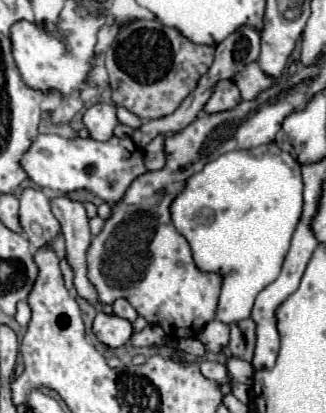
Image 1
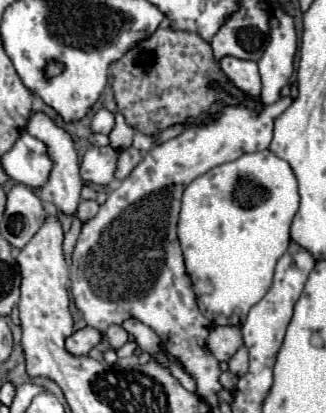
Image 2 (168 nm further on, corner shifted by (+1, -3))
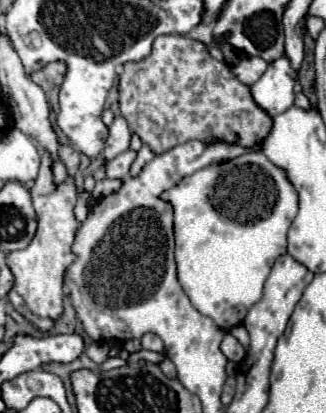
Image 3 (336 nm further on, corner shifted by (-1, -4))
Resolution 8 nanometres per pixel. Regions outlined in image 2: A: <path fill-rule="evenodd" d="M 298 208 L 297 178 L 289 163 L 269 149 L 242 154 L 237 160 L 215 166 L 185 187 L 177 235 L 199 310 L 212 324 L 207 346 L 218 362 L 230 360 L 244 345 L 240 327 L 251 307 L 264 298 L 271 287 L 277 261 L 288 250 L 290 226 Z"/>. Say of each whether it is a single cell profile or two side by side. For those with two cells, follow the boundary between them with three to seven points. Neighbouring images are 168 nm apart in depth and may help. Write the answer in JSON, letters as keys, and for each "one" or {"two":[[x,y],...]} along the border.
{"A":{"two":[[212,325],[235,325],[239,327]]}}

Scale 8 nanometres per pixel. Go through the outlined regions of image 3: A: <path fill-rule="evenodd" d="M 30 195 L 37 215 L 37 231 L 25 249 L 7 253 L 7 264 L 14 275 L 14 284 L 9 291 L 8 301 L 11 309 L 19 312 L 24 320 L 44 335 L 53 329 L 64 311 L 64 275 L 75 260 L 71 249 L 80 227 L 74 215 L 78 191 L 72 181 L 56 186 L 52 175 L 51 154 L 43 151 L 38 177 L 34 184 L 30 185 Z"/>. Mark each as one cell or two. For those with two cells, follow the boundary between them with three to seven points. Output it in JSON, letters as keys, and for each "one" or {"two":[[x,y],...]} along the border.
{"A":"one"}

